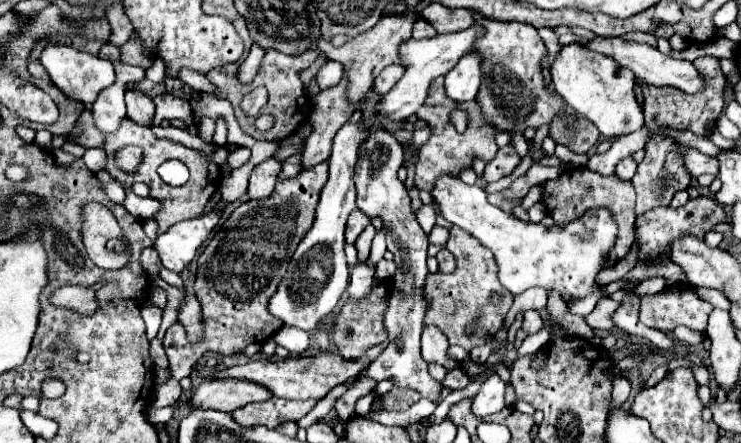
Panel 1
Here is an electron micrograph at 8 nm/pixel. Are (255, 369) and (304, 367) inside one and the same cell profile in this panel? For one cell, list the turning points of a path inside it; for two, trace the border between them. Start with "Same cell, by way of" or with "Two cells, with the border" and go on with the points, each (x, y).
Same cell, by way of (258, 372)

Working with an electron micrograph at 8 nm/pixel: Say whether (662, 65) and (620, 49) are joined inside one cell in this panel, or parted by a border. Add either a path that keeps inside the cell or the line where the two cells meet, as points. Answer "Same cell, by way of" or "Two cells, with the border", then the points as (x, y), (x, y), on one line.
Same cell, by way of (641, 58)

